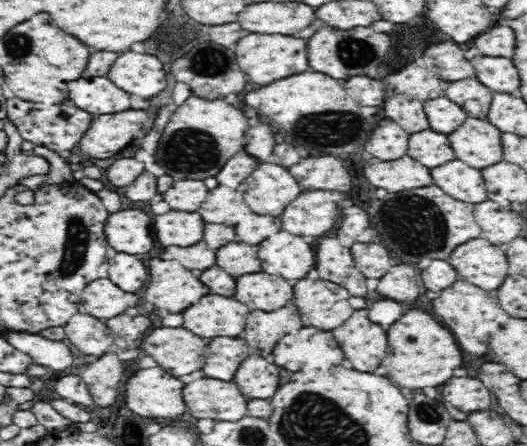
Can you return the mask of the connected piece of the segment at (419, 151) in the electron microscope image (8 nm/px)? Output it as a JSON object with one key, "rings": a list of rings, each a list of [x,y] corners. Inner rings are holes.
{"rings":[[[422,130],[418,134],[412,134],[408,142],[408,156],[412,156],[428,168],[442,166],[444,162],[456,159],[452,152],[448,135],[438,134],[434,130]]]}

